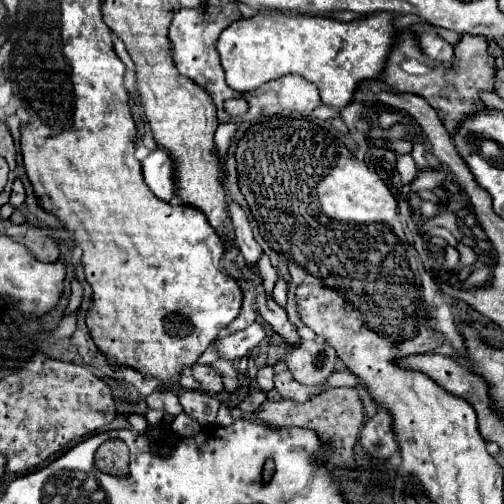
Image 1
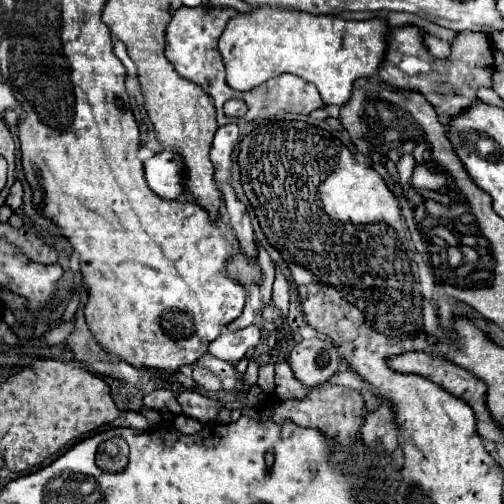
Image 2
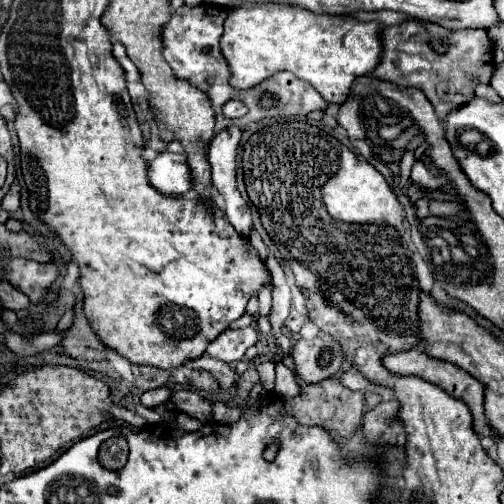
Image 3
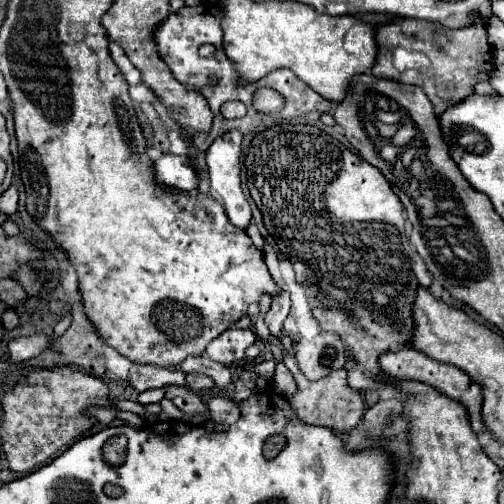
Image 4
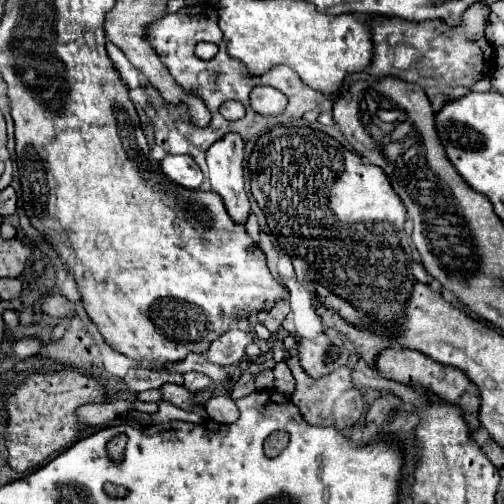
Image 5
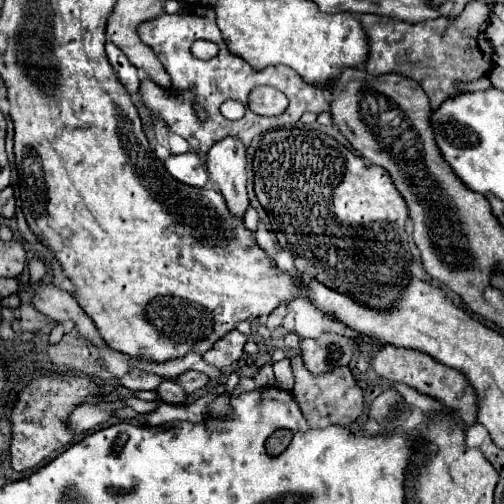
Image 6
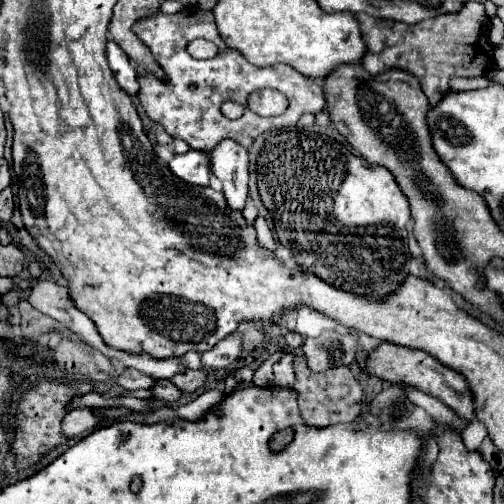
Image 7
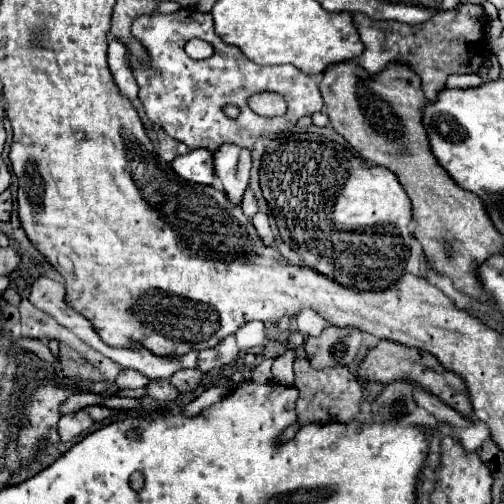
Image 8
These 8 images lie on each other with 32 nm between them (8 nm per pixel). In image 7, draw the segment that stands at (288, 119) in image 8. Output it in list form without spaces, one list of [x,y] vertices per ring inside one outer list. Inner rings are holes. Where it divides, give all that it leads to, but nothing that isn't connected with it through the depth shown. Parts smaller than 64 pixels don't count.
[[[184,8],[184,10],[180,10],[180,12],[176,12],[176,14],[156,14],[156,16],[152,16],[152,18],[144,18],[144,20],[140,20],[140,22],[136,22],[136,26],[134,26],[134,34],[152,50],[152,54],[154,54],[154,58],[160,62],[160,66],[164,68],[164,72],[166,72],[166,76],[168,76],[168,82],[164,84],[164,82],[160,82],[158,78],[154,78],[152,74],[146,74],[146,76],[140,76],[138,78],[138,82],[140,82],[140,102],[142,102],[142,106],[146,108],[146,112],[148,112],[148,116],[154,120],[154,122],[158,122],[158,124],[162,124],[164,128],[166,128],[166,132],[170,134],[170,136],[178,136],[178,138],[182,138],[182,140],[186,140],[188,142],[188,146],[192,148],[192,150],[202,150],[202,152],[210,152],[218,142],[222,142],[224,138],[234,138],[236,142],[240,142],[242,146],[246,146],[246,148],[250,148],[250,144],[252,144],[252,140],[256,138],[256,136],[260,136],[260,134],[266,134],[266,132],[274,132],[274,130],[292,130],[294,126],[296,126],[296,122],[300,120],[300,116],[302,114],[306,114],[306,112],[312,112],[312,114],[318,114],[318,112],[322,112],[324,110],[324,106],[326,106],[326,100],[324,100],[324,90],[322,90],[322,86],[318,86],[318,82],[316,80],[308,80],[306,76],[300,76],[300,72],[296,72],[292,66],[266,66],[266,68],[256,68],[256,66],[252,66],[248,60],[244,60],[244,56],[240,54],[240,52],[236,52],[236,50],[232,50],[232,48],[226,48],[226,54],[224,54],[224,42],[222,42],[222,38],[220,38],[220,34],[218,34],[218,28],[216,28],[216,24],[214,24],[214,14],[212,14],[212,10],[200,10],[200,8]],[[196,38],[204,38],[204,40],[210,40],[210,42],[216,42],[216,46],[218,46],[218,54],[212,58],[212,60],[194,60],[190,54],[188,54],[188,44],[192,42],[192,40],[196,40]],[[258,88],[274,88],[274,90],[278,90],[278,92],[282,92],[288,100],[290,100],[290,106],[288,106],[288,112],[284,112],[282,116],[276,116],[276,118],[262,118],[262,116],[258,116],[258,114],[252,114],[252,110],[248,110],[246,108],[246,98],[248,98],[248,94],[252,92],[252,90],[258,90]],[[226,100],[234,100],[234,102],[240,102],[240,104],[244,104],[244,108],[246,108],[246,112],[244,112],[244,116],[240,118],[240,120],[228,120],[228,118],[224,118],[222,116],[222,112],[220,112],[220,106],[226,102]]]

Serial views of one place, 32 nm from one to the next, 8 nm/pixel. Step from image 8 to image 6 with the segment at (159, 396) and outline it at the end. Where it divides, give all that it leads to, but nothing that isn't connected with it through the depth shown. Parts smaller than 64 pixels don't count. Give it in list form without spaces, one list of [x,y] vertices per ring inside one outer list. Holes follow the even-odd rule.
[[[164,380],[160,386],[158,386],[158,396],[160,396],[160,400],[164,400],[164,402],[168,402],[168,404],[188,404],[186,402],[186,398],[188,398],[188,394],[184,392],[184,390],[180,390],[178,388],[178,384],[176,382],[172,382],[172,380]]]

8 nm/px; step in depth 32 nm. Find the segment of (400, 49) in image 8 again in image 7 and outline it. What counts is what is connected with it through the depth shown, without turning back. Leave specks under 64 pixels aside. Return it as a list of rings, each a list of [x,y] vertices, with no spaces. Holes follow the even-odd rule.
[[[466,2],[458,14],[440,14],[416,26],[374,18],[368,14],[358,14],[358,22],[368,46],[368,52],[362,58],[362,66],[370,74],[380,74],[388,68],[404,68],[406,72],[412,72],[420,80],[430,106],[436,106],[444,92],[452,92],[450,78],[482,76],[492,62],[492,46],[486,38],[488,16],[482,2]]]

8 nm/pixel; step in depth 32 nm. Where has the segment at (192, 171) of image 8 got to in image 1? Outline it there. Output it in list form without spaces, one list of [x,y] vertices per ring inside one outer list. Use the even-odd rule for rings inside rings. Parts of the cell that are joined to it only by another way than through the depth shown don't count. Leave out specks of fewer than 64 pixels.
[[[154,150],[142,160],[142,172],[148,188],[164,202],[170,202],[174,194],[174,166],[168,152]]]

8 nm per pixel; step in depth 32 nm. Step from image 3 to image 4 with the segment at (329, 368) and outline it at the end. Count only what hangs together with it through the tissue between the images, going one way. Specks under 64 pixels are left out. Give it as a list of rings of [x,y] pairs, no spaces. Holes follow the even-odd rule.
[[[330,332],[320,334],[314,340],[300,338],[294,344],[294,350],[296,350],[298,368],[308,380],[320,380],[330,372],[342,368],[344,362],[348,360],[344,344],[340,342],[338,336]]]

